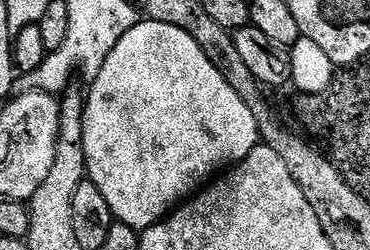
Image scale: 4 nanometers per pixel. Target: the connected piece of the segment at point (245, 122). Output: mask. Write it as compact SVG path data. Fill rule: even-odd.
M139 19L116 42L89 88L90 93L84 96L86 113L82 119L88 179L100 186L100 194L108 201L115 221L135 230L145 230L166 219L207 181L239 164L260 143L252 110L228 86L222 70L184 30L164 22Z

